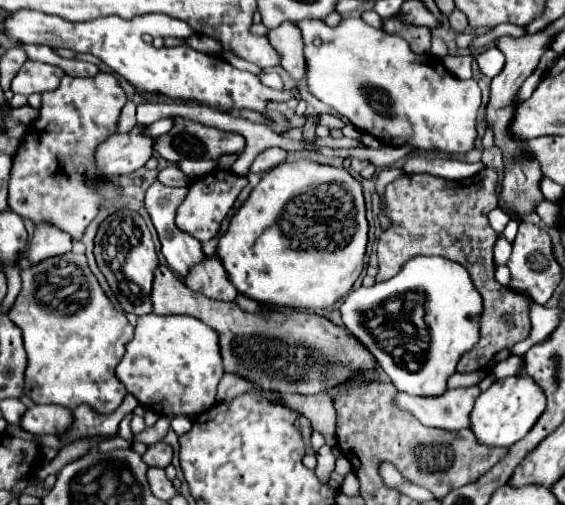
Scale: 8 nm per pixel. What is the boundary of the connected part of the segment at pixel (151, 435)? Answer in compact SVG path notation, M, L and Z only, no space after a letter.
M159 416L159 420L157 420L155 426L145 428L141 434L135 434L133 440L143 442L143 444L147 444L147 446L163 440L165 434L167 434L167 430L169 430L169 422L171 422L171 420L173 420L173 416Z

